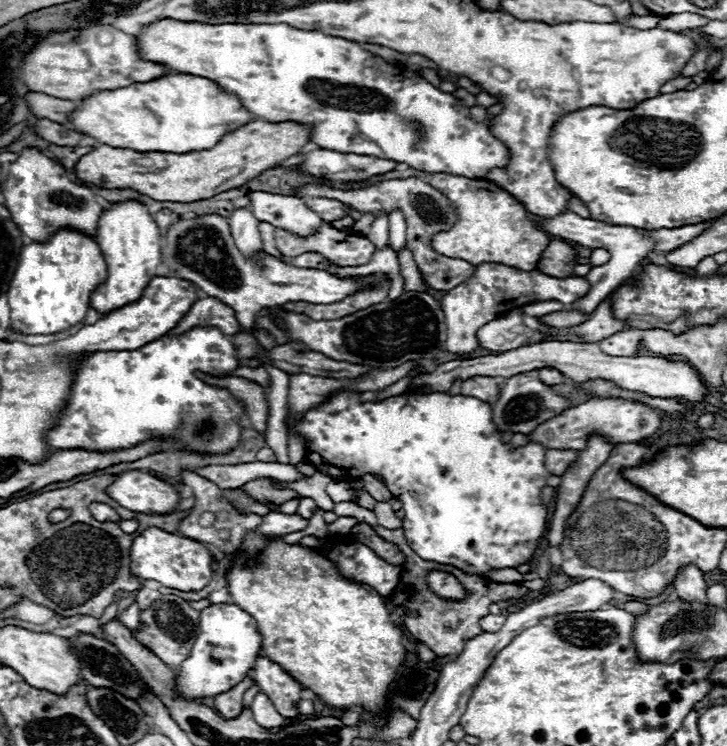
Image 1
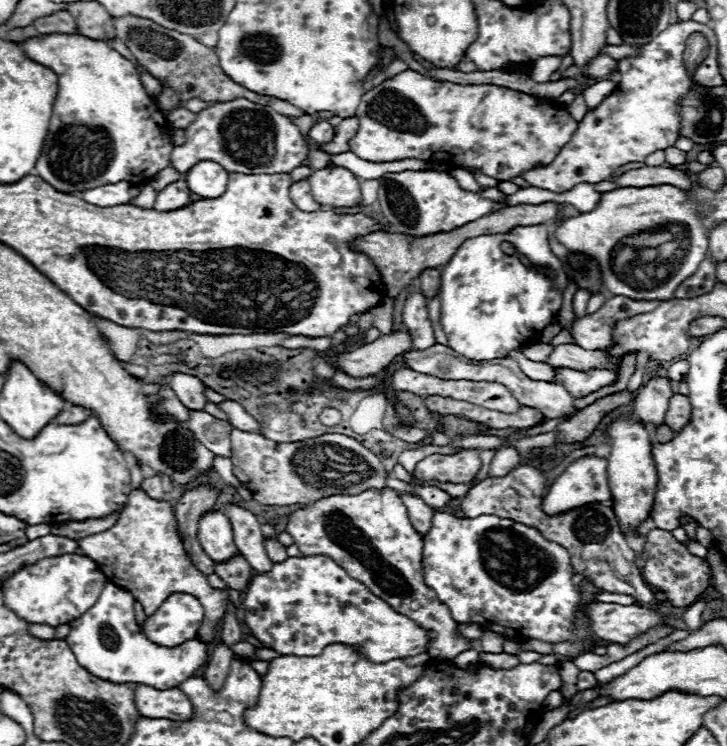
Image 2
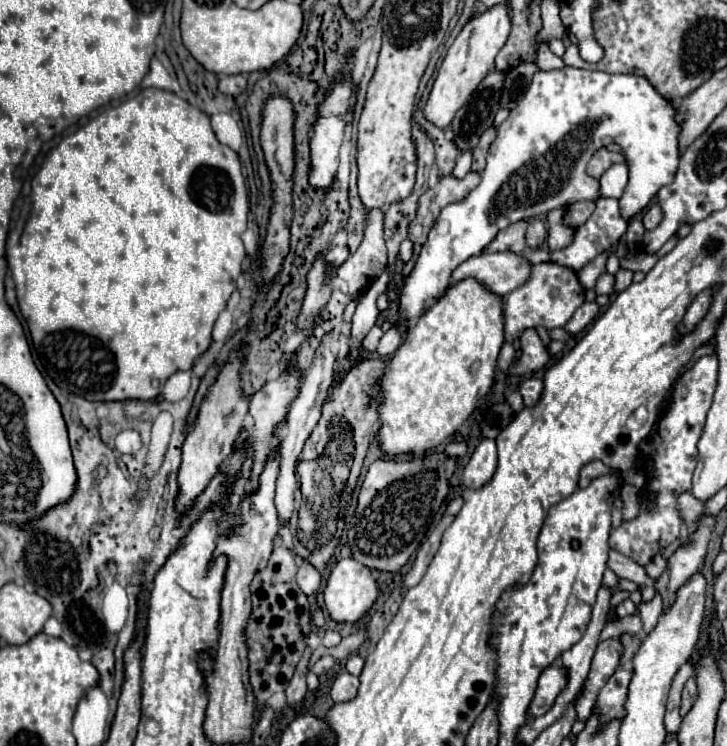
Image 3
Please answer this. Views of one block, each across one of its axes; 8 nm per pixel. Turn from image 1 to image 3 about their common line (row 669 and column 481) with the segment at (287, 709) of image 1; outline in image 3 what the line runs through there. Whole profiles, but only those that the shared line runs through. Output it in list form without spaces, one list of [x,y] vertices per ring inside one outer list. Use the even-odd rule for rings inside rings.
[[[484,250],[482,254],[472,256],[464,264],[460,264],[454,270],[452,280],[458,282],[466,276],[472,276],[478,282],[484,282],[484,286],[488,286],[494,294],[506,296],[514,288],[530,280],[530,272],[532,272],[532,262],[520,254],[514,254],[510,250],[506,252]]]

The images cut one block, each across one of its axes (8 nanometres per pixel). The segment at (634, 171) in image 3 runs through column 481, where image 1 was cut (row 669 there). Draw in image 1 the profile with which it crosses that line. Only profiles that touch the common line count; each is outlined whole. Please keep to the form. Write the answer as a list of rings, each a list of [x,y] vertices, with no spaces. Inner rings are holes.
[[[214,604],[200,612],[200,630],[192,646],[192,654],[182,662],[180,670],[174,670],[178,678],[176,690],[186,698],[228,692],[252,672],[256,658],[260,656],[260,648],[262,636],[252,616],[248,616],[236,604]]]

